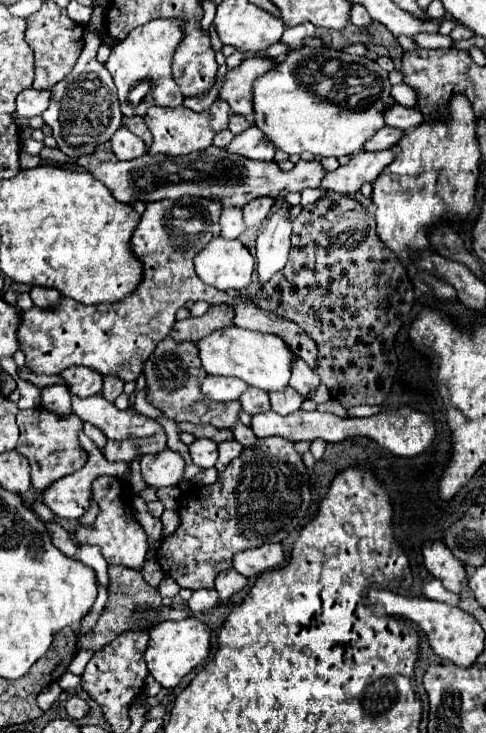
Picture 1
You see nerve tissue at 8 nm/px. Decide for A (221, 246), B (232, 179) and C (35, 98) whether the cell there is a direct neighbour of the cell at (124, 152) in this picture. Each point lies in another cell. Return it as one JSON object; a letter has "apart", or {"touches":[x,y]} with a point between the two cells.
{"A":"apart","B":{"touches":[126,159]},"C":"apart"}

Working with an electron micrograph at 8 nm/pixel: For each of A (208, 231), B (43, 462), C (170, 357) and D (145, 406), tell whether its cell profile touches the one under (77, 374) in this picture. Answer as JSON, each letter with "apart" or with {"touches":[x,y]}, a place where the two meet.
{"A":{"touches":[83,366]},"B":"apart","C":"apart","D":"apart"}

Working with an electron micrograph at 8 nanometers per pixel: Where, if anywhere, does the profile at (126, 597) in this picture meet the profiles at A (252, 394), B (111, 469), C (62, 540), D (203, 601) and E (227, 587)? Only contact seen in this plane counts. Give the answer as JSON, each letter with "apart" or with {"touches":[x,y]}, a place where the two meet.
{"A":"apart","B":"apart","C":"apart","D":"apart","E":"apart"}

